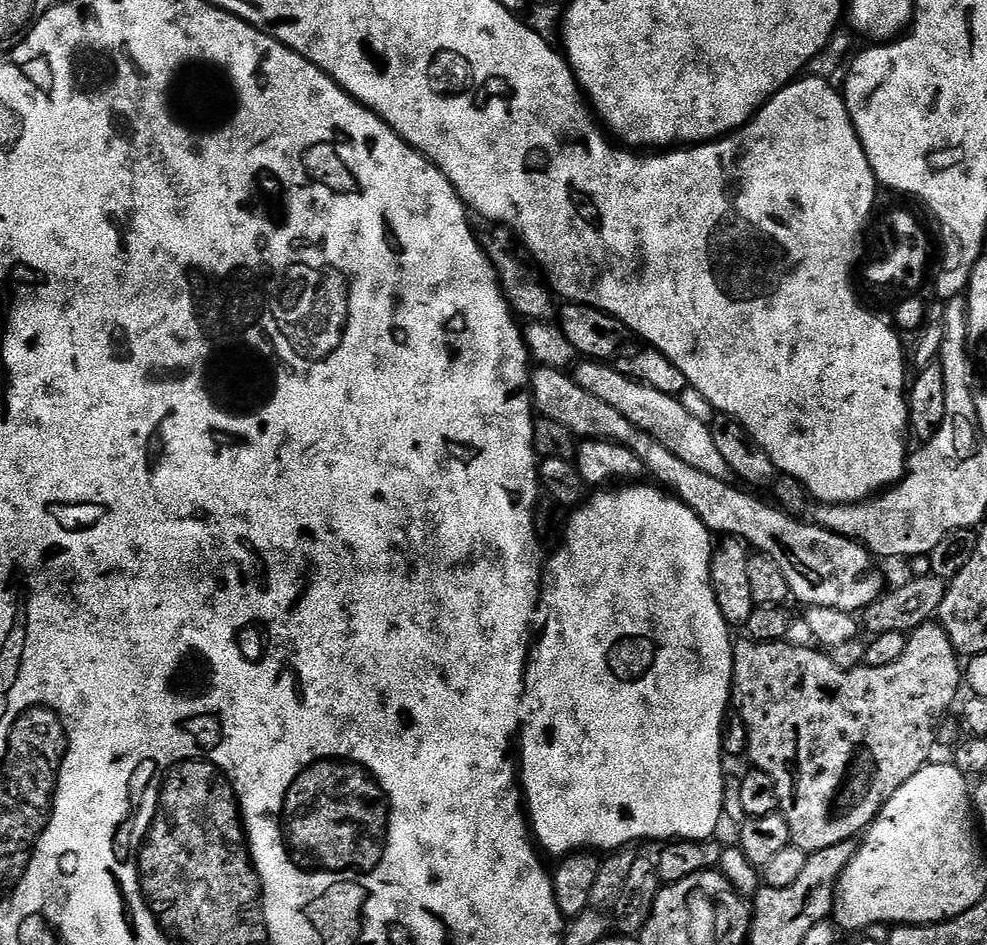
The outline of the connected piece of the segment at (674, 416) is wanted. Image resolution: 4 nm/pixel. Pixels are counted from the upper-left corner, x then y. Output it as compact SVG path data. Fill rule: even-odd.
M581 359L574 368L574 378L586 394L594 394L594 398L602 398L618 414L622 414L629 422L634 422L638 430L650 434L670 454L678 454L682 462L694 466L694 470L702 470L702 474L710 474L710 478L731 481L734 473L731 466L722 458L718 446L714 443L714 434L706 419L699 420L690 409L683 403L683 399L662 394L662 390L654 390L650 386L640 383L638 380L632 380L626 374L622 374L615 366L608 362L601 362L593 359Z

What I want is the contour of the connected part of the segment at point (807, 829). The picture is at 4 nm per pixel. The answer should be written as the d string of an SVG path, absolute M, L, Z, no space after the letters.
M929 622L915 628L908 636L908 648L902 654L902 658L898 658L898 662L890 662L890 666L873 668L861 666L854 670L842 670L834 666L834 662L819 647L803 648L800 644L792 643L779 640L758 642L747 638L737 639L732 649L730 704L735 715L740 716L746 726L748 735L746 756L747 759L752 759L751 767L764 774L776 788L778 812L788 824L791 847L798 848L805 854L811 854L818 850L826 850L828 846L838 846L847 840L856 840L884 809L884 804L890 802L894 794L898 794L901 786L910 782L910 778L914 778L914 774L918 774L918 770L922 770L925 764L933 759L932 747L937 747L937 732L945 723L944 715L947 714L948 707L955 702L956 695L960 692L960 684L962 688L962 664L939 622Z

